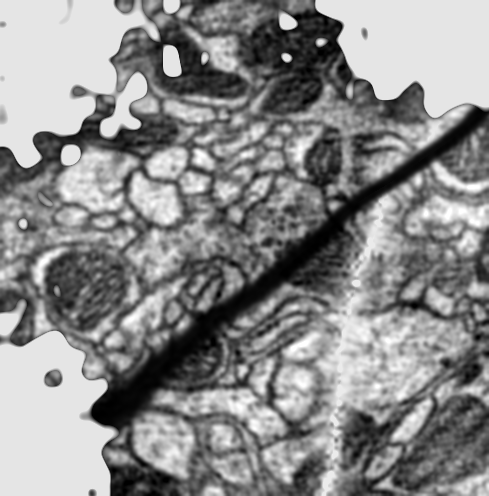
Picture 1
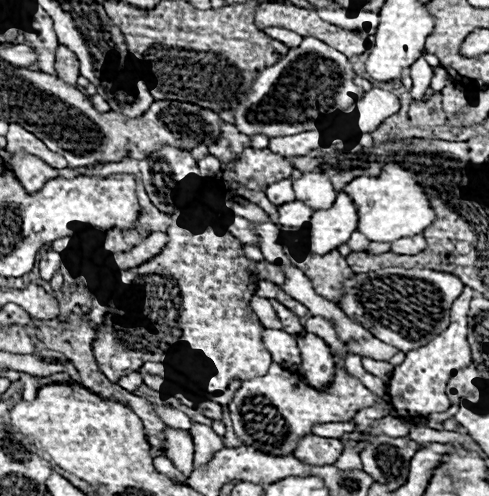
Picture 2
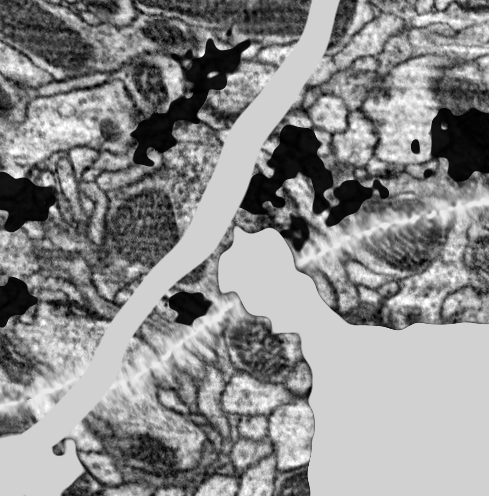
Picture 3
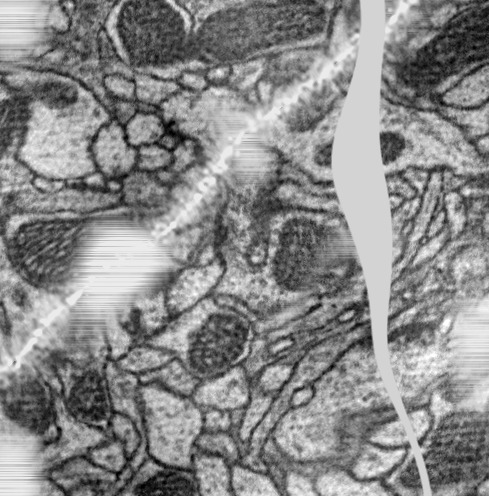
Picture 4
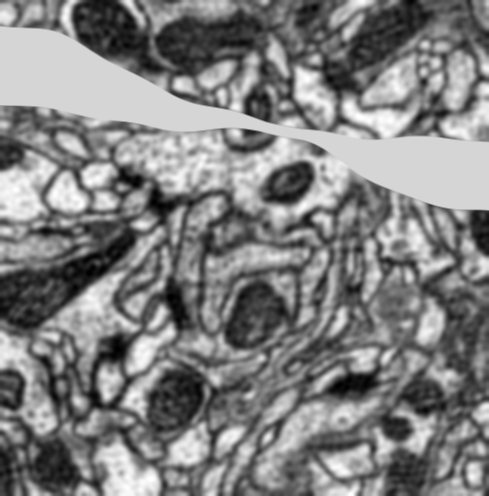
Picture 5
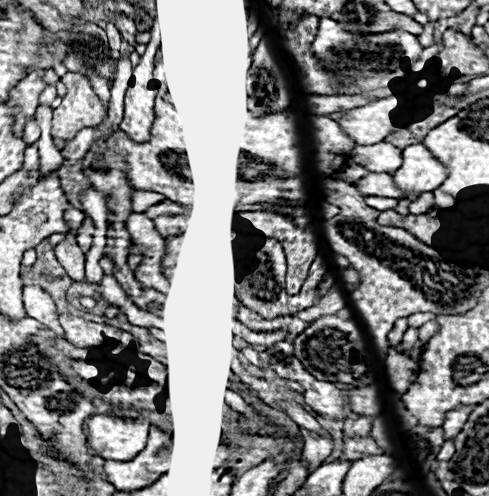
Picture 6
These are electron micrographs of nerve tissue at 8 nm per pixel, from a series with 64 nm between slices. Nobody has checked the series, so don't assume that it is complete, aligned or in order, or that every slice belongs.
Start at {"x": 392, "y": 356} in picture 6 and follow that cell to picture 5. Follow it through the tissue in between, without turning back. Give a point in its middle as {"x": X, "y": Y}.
{"x": 61, "y": 386}

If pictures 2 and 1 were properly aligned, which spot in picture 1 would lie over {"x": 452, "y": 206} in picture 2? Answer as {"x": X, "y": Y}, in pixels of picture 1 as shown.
{"x": 26, "y": 177}

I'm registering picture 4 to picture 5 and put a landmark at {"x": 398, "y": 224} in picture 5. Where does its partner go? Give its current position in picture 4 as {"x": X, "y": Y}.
{"x": 485, "y": 181}

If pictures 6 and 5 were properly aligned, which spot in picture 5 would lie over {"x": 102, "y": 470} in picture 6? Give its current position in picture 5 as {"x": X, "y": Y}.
{"x": 358, "y": 490}

